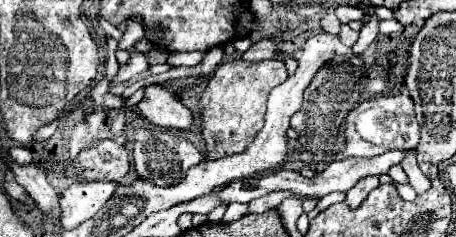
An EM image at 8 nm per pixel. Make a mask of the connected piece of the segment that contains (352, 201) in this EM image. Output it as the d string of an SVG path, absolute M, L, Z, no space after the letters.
M367 176L367 178L361 178L349 192L347 192L347 200L345 204L351 206L351 208L357 208L371 190L375 190L379 186L379 178L377 176Z

